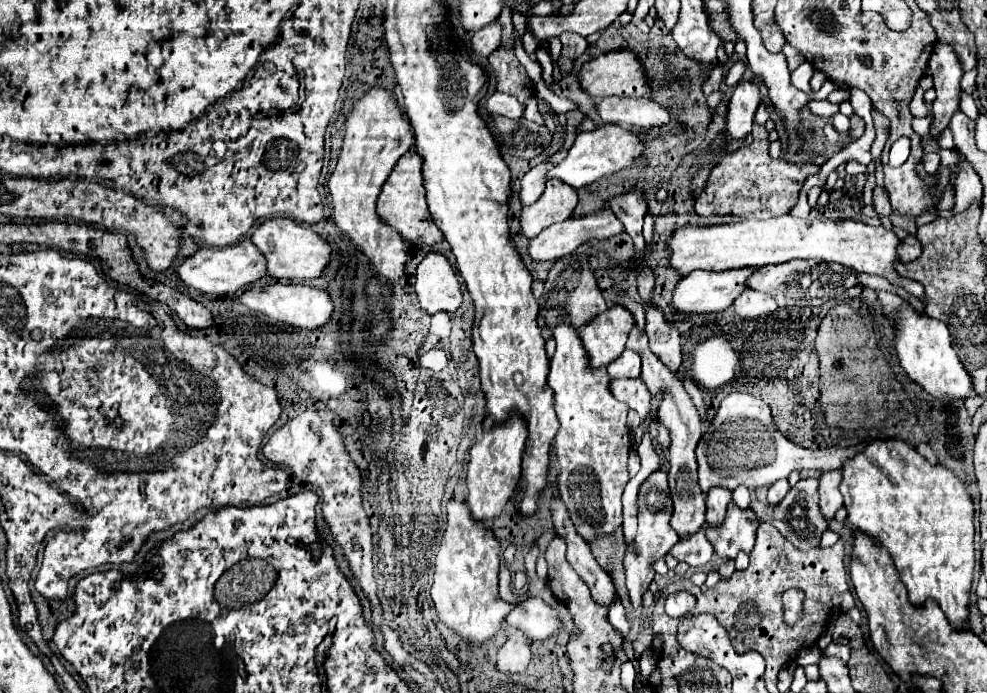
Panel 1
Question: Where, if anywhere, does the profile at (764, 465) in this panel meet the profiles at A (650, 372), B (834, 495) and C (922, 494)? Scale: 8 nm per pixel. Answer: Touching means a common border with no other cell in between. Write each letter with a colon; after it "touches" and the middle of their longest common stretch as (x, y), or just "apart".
A: touches (696, 464)
B: touches (829, 469)
C: touches (852, 456)

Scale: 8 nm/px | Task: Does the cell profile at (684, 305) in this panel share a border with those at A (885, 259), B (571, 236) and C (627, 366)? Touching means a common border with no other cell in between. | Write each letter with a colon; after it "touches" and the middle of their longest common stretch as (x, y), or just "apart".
A: touches (715, 270)
B: apart
C: apart

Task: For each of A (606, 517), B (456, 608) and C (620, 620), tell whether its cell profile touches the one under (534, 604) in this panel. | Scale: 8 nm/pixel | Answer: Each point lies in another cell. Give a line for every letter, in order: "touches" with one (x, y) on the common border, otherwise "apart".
A: apart
B: touches (508, 612)
C: apart

